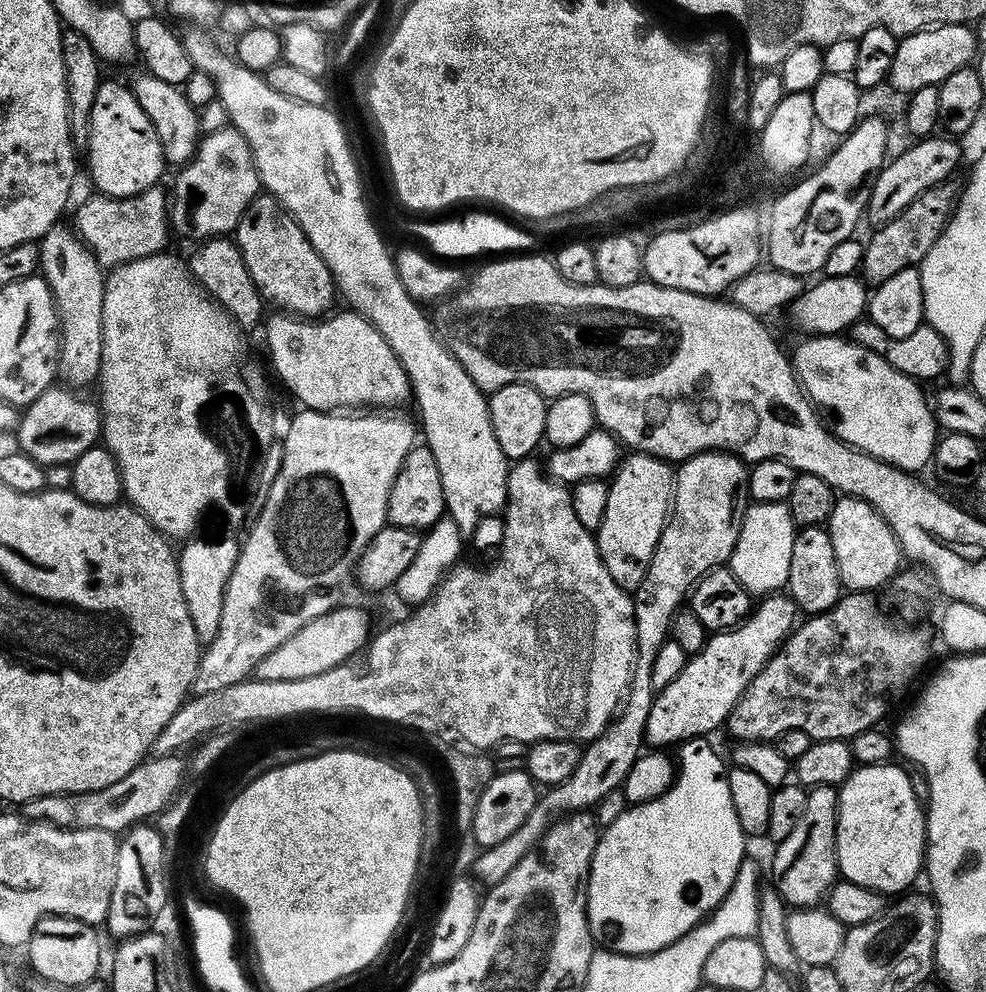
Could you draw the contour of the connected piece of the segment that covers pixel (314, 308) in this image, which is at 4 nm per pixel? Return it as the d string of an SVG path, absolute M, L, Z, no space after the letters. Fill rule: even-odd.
M262 192L252 200L236 228L234 242L243 256L244 265L253 278L256 289L267 303L274 302L280 307L277 309L300 318L318 318L331 309L329 306L336 291L329 268L314 250L314 246L310 245L300 224L281 207L277 198L271 193Z

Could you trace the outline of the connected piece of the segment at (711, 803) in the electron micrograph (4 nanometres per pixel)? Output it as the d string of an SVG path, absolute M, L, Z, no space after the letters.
M704 738L686 740L679 745L680 760L678 756L678 767L676 769L676 779L668 789L658 798L650 802L633 804L625 810L621 816L612 819L612 825L603 829L600 840L596 843L592 865L588 871L588 925L592 931L593 941L601 949L627 956L645 956L651 952L662 950L670 946L678 938L685 936L695 924L700 924L713 910L720 905L722 898L734 886L736 875L740 869L740 863L746 858L744 843L746 837L742 826L738 826L738 814L734 814L734 802L730 802L730 786L726 775L726 760L719 756L714 749L708 745L709 741Z

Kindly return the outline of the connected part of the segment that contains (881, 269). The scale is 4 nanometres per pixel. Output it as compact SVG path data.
M953 182L936 184L930 190L918 194L902 214L890 218L890 222L879 225L876 232L864 244L864 263L862 276L869 285L875 286L886 282L886 278L898 274L898 270L919 266L926 254L930 254L930 246L938 242L938 238L946 230L948 220L956 211L956 202L960 199L961 185Z

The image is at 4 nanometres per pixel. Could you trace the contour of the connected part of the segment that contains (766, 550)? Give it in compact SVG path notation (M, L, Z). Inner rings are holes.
M749 503L748 509L744 511L738 542L732 551L730 567L734 578L738 578L738 582L742 582L742 586L751 592L753 597L763 598L779 593L787 585L790 574L790 549L794 546L797 531L798 525L792 521L787 503Z

